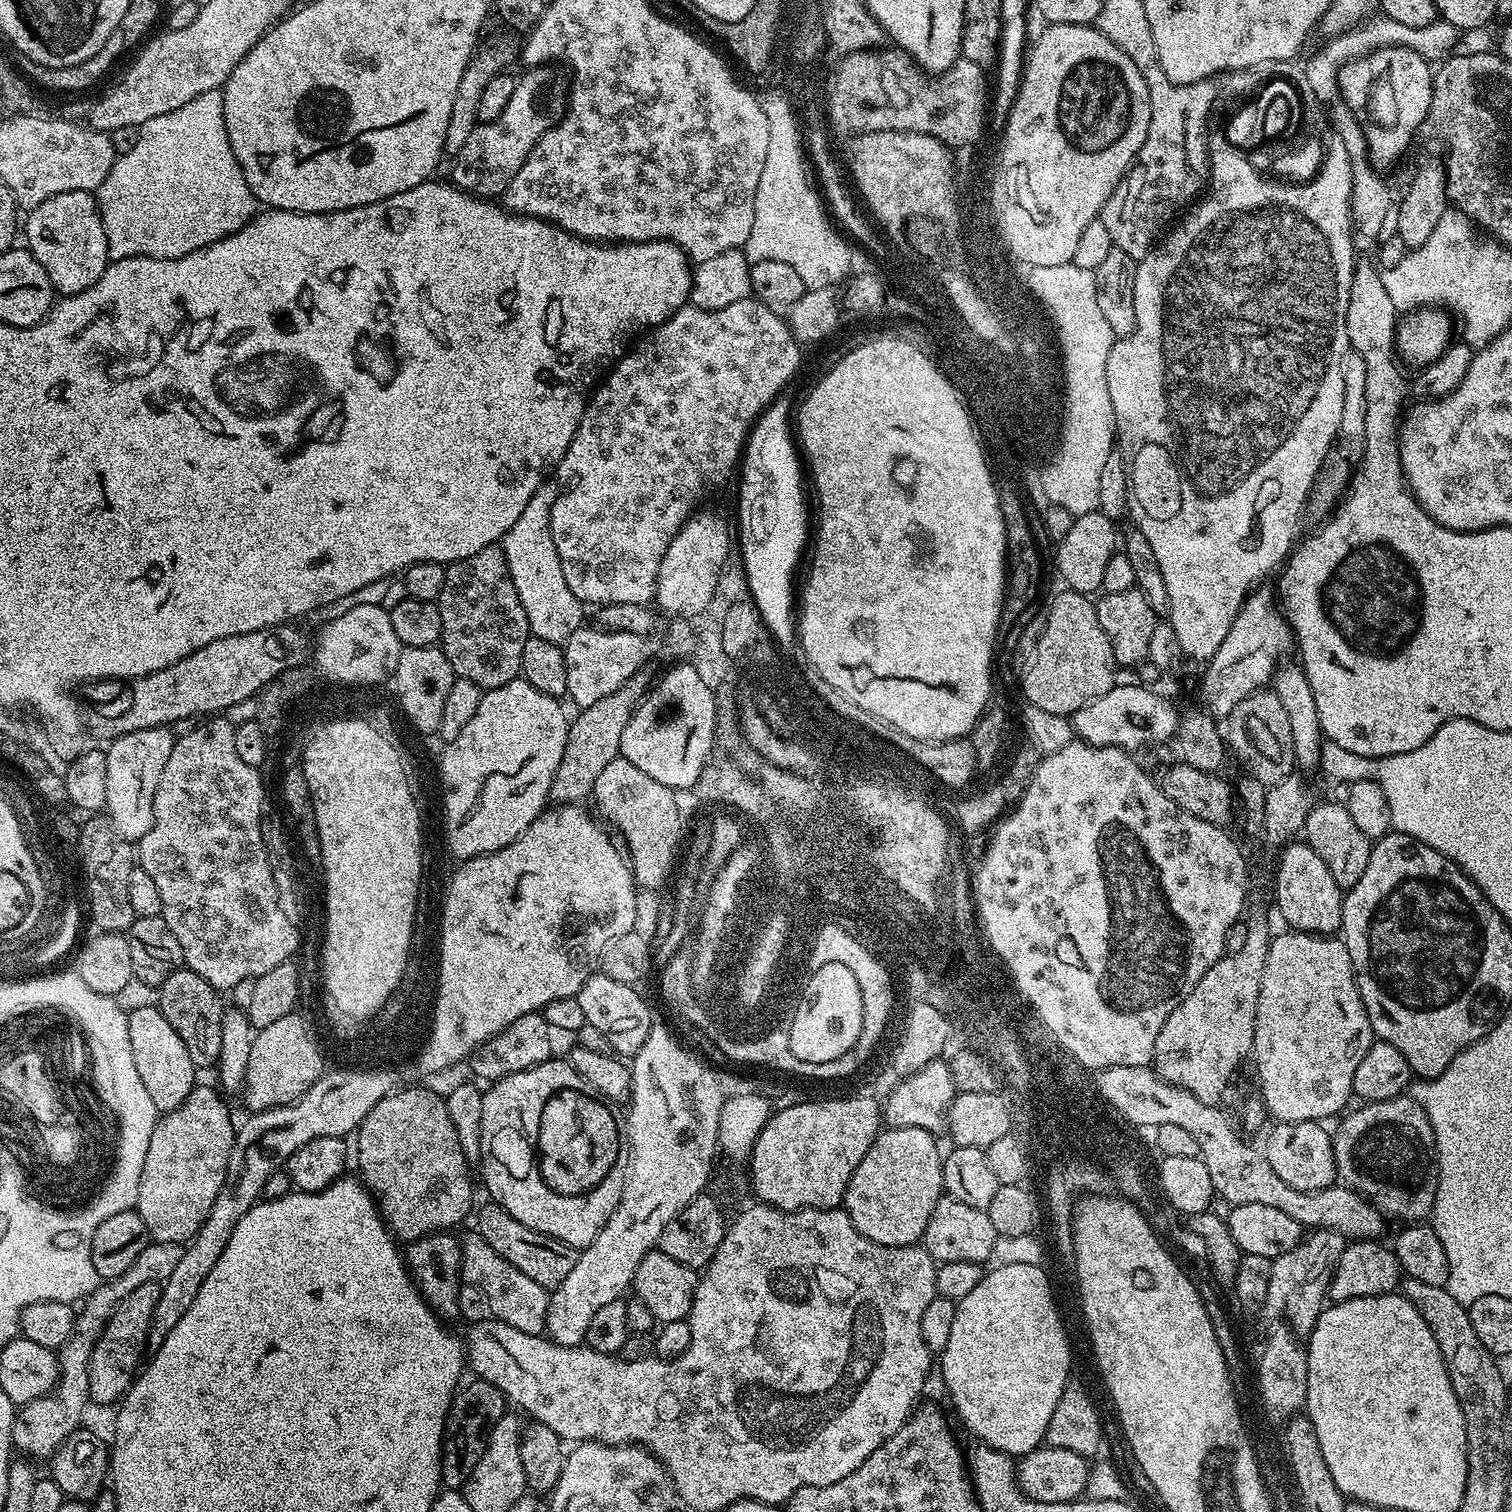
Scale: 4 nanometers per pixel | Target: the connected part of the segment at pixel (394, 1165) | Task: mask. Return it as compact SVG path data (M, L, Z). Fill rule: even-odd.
M413 1086L389 1092L375 1104L370 1114L366 1114L354 1139L354 1160L360 1163L359 1179L364 1181L364 1187L372 1193L384 1223L397 1241L411 1242L432 1232L455 1229L455 1224L473 1215L474 1172L462 1154L454 1122L450 1122L450 1110L446 1110L446 1102L441 1093Z

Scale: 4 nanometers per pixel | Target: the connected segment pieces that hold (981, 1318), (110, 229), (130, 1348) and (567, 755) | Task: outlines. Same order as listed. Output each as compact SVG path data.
M1000 1262L995 1266L993 1272L985 1271L982 1282L966 1298L955 1301L956 1313L950 1338L938 1356L938 1372L940 1368L956 1412L977 1436L975 1439L1008 1456L1021 1458L1045 1443L1044 1435L1054 1415L1054 1406L1058 1406L1058 1398L1062 1398L1062 1390L1073 1375L1072 1348L1052 1297L1049 1273L1040 1264Z
M221 89L198 94L198 98L178 106L178 110L170 110L170 114L158 114L139 125L139 130L140 137L134 150L116 157L110 174L106 174L106 182L102 182L98 190L109 261L127 256L177 260L238 231L256 215L256 195L238 166L238 158L234 158L234 150L226 134L224 94Z
M158 1284L138 1286L138 1290L126 1297L106 1322L89 1362L89 1401L93 1405L115 1405L136 1379L141 1363L140 1355L146 1352L148 1331L154 1318L154 1306L158 1306L159 1293Z
M648 670L635 672L617 692L606 694L606 698L594 702L594 706L581 708L575 713L576 717L571 717L566 750L562 750L562 762L558 762L558 770L548 791L549 797L557 805L580 804L584 798L591 797L594 782L598 782L598 774L602 774L602 769L620 755L622 730L626 730L626 722L630 722L640 707L640 701L648 695L653 680L654 676Z

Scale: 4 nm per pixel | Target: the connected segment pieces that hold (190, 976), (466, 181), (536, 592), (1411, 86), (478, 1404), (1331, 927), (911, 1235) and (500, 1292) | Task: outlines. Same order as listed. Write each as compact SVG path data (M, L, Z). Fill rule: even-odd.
M182 966L170 978L166 978L158 985L160 1001L158 1007L160 1013L174 1026L178 1038L186 1045L186 1051L190 1053L190 1062L196 1064L197 1069L204 1070L217 1063L222 1050L222 1014L225 1005L220 1004L221 993L206 982L198 974L194 974L188 967Z
M528 68L525 73L517 79L506 110L490 122L477 123L466 146L455 153L450 180L457 188L471 190L481 198L491 197L491 192L503 193L514 174L522 170L522 162L526 162L530 150L534 150L536 140L550 127L549 121L540 120L540 96L548 92L548 76L540 68Z
M549 478L534 490L530 502L522 509L522 515L504 536L502 549L505 554L508 577L512 579L514 589L521 600L522 609L529 618L531 635L546 638L546 642L554 642L563 646L584 623L585 605L574 598L570 586L566 586L566 578L562 574L562 562L558 558L558 550L554 546L554 534L550 534L550 510L560 493L560 485Z
M1402 47L1379 48L1340 65L1339 95L1356 114L1364 129L1368 157L1375 169L1383 170L1398 163L1408 143L1415 138L1420 123L1429 119L1433 75L1433 65L1422 54Z
M472 1378L472 1381L466 1384L452 1398L452 1405L444 1423L444 1441L440 1455L441 1485L457 1490L463 1489L474 1466L478 1466L478 1458L482 1458L486 1450L490 1430L494 1430L496 1423L506 1415L506 1401L498 1386L479 1378Z
M1289 842L1279 853L1280 865L1276 868L1276 908L1285 920L1287 927L1294 932L1309 932L1311 936L1332 936L1341 931L1342 906L1344 898L1338 882L1330 875L1326 862L1314 854L1314 850L1306 842Z
M885 1127L876 1135L846 1186L842 1205L866 1238L882 1246L923 1241L926 1222L944 1192L944 1156L936 1140L933 1133L921 1128Z
M471 1231L462 1236L463 1283L473 1284L484 1295L484 1300L488 1303L489 1310L492 1311L489 1313L495 1319L506 1322L506 1326L514 1326L514 1330L522 1330L522 1334L545 1335L549 1289L538 1286L538 1282L533 1282L527 1274L522 1274L522 1270L510 1266L510 1262L506 1262L506 1258L502 1258L502 1254L498 1254L498 1250L494 1250L494 1246L490 1246L490 1242L486 1242L486 1238L482 1238L479 1231Z

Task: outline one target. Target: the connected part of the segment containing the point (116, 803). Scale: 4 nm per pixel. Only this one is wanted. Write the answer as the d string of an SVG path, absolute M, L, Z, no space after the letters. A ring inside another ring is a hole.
M147 728L122 734L106 748L106 802L104 808L114 830L123 840L139 842L154 822L154 790L162 778L162 766L170 758L173 733L168 728Z

